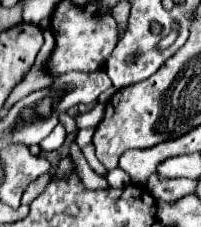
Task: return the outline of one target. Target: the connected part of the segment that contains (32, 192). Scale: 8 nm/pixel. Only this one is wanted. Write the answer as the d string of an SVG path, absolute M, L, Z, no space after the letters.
M46 173L46 175L42 175L42 177L38 177L36 181L32 181L30 185L28 185L28 189L24 191L24 195L22 195L21 203L30 205L32 201L44 191L44 187L46 187L46 183L52 179L52 173Z

